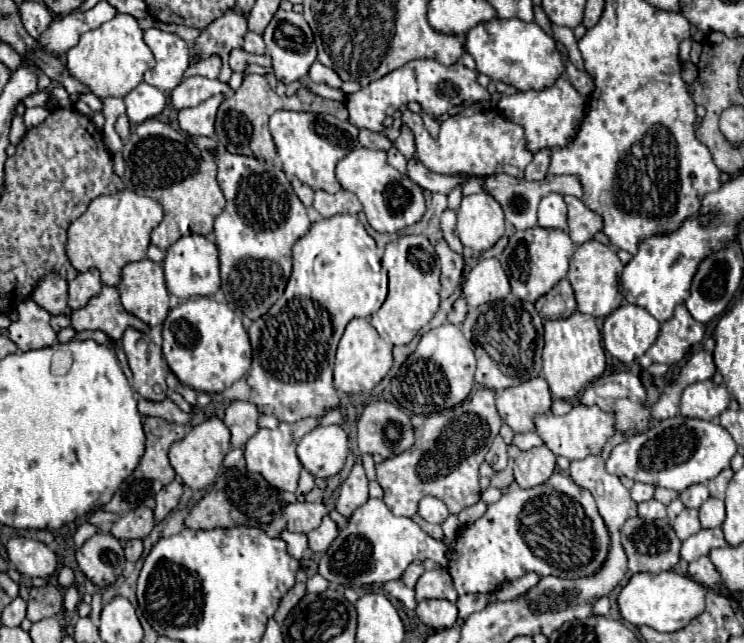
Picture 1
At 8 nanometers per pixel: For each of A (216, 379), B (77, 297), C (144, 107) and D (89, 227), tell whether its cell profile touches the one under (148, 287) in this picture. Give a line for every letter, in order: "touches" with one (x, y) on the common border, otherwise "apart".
A: touches (165, 316)
B: apart
C: apart
D: touches (127, 264)

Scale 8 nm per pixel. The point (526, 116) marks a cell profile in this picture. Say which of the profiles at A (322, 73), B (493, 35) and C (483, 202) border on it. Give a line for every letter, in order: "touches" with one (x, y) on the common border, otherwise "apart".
A: apart
B: touches (537, 89)
C: apart

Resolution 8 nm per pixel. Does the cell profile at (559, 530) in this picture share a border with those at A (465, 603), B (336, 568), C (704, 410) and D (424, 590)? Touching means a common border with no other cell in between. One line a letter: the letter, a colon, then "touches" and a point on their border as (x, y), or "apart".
A: touches (474, 593)
B: touches (447, 556)
C: apart
D: touches (452, 581)

